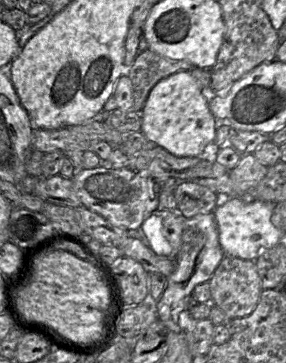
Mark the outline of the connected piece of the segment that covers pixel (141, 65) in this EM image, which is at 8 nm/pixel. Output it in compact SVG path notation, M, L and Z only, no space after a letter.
M150 49L138 53L128 71L132 82L133 110L143 109L150 90L160 79L192 68L193 65L188 61L165 58Z

